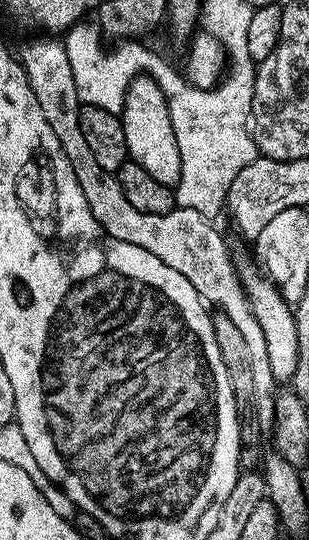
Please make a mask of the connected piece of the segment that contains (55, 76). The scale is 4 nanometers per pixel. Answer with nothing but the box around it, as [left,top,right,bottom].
[19,37,278,428]

